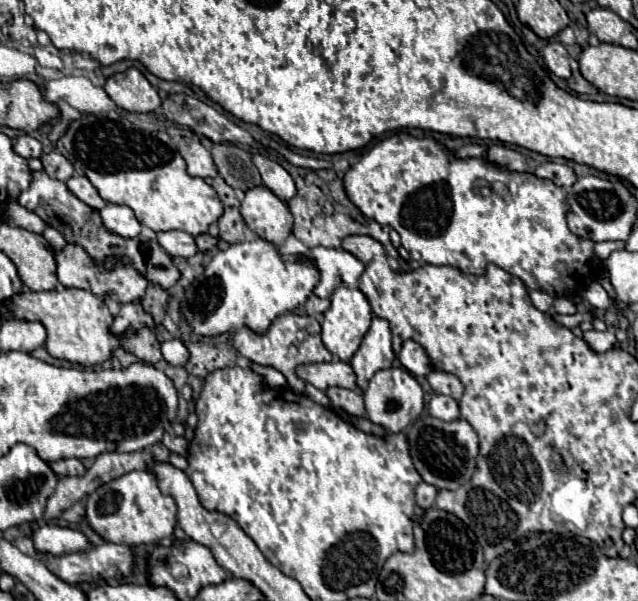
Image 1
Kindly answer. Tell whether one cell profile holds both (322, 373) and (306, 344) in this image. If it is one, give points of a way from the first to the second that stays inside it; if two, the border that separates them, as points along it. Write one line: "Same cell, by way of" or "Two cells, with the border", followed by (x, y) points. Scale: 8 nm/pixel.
Two cells, with the border (305, 384), (304, 380), (299, 378), (296, 373), (296, 369), (300, 365), (327, 363), (332, 362), (332, 359), (335, 358)

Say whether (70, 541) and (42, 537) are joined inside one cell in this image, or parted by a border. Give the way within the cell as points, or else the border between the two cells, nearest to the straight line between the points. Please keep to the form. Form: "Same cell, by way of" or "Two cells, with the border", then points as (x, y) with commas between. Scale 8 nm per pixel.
Same cell, by way of (56, 536)

